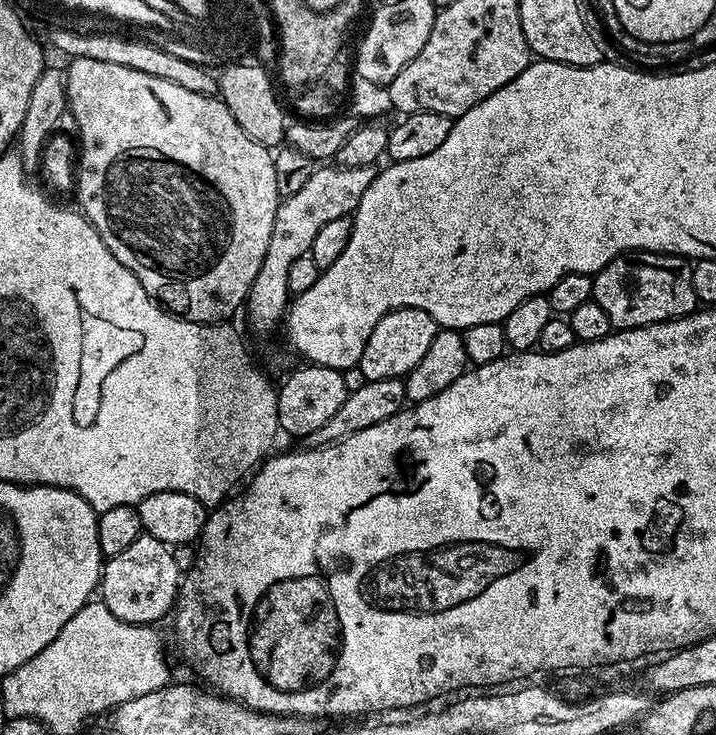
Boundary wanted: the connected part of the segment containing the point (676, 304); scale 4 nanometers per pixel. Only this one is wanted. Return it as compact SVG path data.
M630 252L616 256L601 272L592 276L592 299L606 310L613 329L641 328L663 320L677 320L697 311L698 301L692 285L692 264L683 256L667 256L664 252Z

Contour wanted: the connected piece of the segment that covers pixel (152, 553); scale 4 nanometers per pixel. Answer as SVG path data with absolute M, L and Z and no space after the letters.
M142 534L122 554L114 554L103 561L98 585L99 599L118 618L127 624L155 625L171 613L180 595L182 574L174 562L172 548L158 538Z

